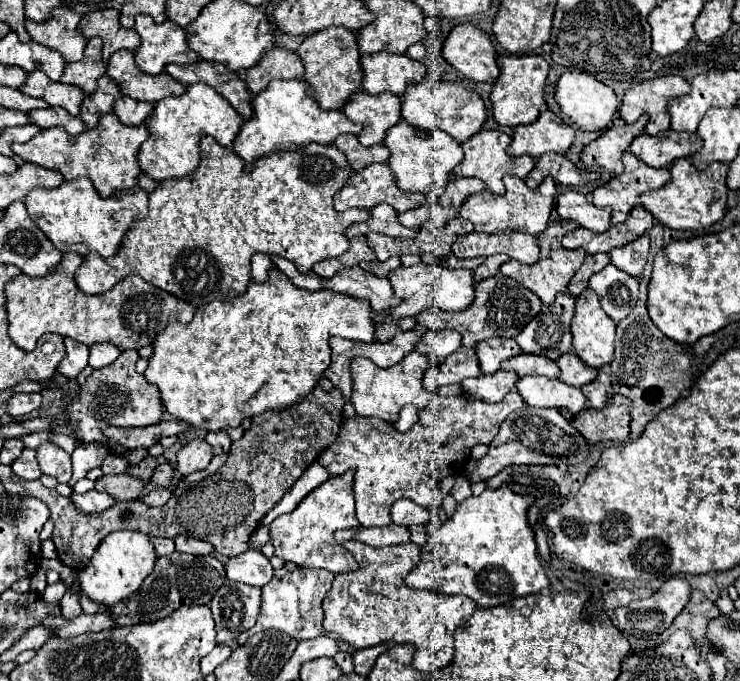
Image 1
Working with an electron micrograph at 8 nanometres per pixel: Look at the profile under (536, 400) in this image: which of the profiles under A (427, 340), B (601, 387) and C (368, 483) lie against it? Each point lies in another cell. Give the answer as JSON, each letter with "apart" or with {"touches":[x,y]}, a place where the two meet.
{"A":"apart","B":{"touches":[584,396]},"C":{"touches":[521,397]}}

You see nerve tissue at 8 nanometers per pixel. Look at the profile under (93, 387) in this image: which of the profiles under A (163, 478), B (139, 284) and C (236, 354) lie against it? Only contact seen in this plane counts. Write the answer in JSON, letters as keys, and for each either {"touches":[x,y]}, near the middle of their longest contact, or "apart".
{"A":"apart","B":{"touches":[129,349]},"C":{"touches":[157,387]}}

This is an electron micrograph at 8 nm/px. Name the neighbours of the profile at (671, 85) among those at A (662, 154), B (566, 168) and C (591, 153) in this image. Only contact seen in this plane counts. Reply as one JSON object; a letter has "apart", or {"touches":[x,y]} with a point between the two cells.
{"A":{"touches":[657,134]},"B":"apart","C":{"touches":[638,119]}}

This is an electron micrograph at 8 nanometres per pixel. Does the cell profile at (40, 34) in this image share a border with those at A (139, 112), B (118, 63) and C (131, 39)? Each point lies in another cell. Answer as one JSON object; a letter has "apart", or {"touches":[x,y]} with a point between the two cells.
{"A":"apart","B":"apart","C":{"touches":[78,31]}}

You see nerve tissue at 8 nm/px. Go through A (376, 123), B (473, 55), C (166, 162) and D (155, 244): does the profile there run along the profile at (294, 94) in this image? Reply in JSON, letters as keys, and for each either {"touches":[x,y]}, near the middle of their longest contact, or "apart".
{"A":{"touches":[352,121]},"B":"apart","C":{"touches":[236,133]},"D":{"touches":[276,150]}}

